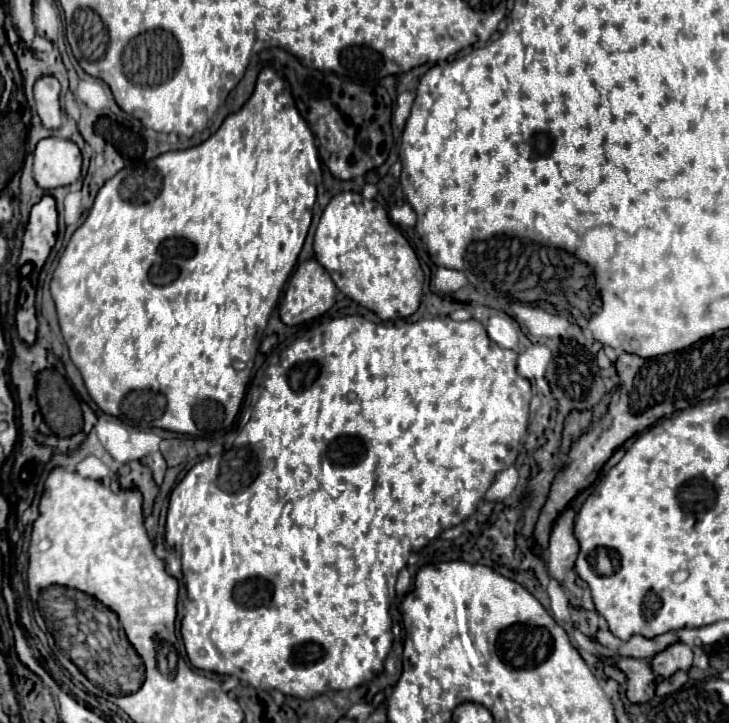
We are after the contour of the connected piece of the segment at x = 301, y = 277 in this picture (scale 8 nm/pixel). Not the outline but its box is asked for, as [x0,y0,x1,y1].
[280,259,336,326]

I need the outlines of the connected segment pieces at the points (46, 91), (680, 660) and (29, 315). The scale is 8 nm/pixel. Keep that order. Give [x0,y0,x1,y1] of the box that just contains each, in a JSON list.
[[34,77,62,129],[650,643,694,677],[16,301,36,345]]

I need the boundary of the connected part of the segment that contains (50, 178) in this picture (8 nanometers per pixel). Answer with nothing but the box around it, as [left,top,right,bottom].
[34,137,82,189]

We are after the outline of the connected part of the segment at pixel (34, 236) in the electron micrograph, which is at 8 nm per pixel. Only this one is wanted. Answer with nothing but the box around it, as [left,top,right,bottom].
[18,195,58,269]

